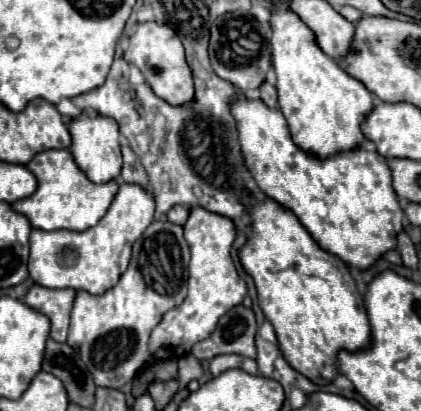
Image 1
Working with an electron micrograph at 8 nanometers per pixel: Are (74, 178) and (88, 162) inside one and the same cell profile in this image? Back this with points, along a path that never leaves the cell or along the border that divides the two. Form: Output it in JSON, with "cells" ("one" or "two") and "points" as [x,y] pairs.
{"cells":"two","points":[[69,148],[74,156],[77,168],[80,168],[90,181],[106,183],[110,179],[119,178]]}

